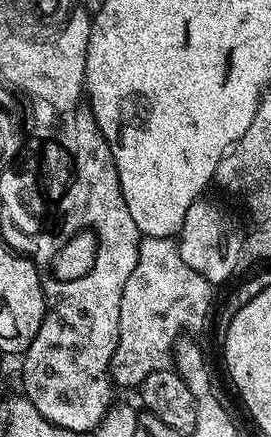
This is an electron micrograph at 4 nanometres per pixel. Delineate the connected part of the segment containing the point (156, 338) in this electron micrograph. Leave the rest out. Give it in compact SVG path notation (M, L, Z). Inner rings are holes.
M141 237L138 264L134 264L134 272L122 288L118 344L110 371L113 383L136 388L150 372L169 369L174 362L174 347L183 335L180 333L189 330L196 334L207 324L212 290L213 283L182 260L180 247L173 239Z

